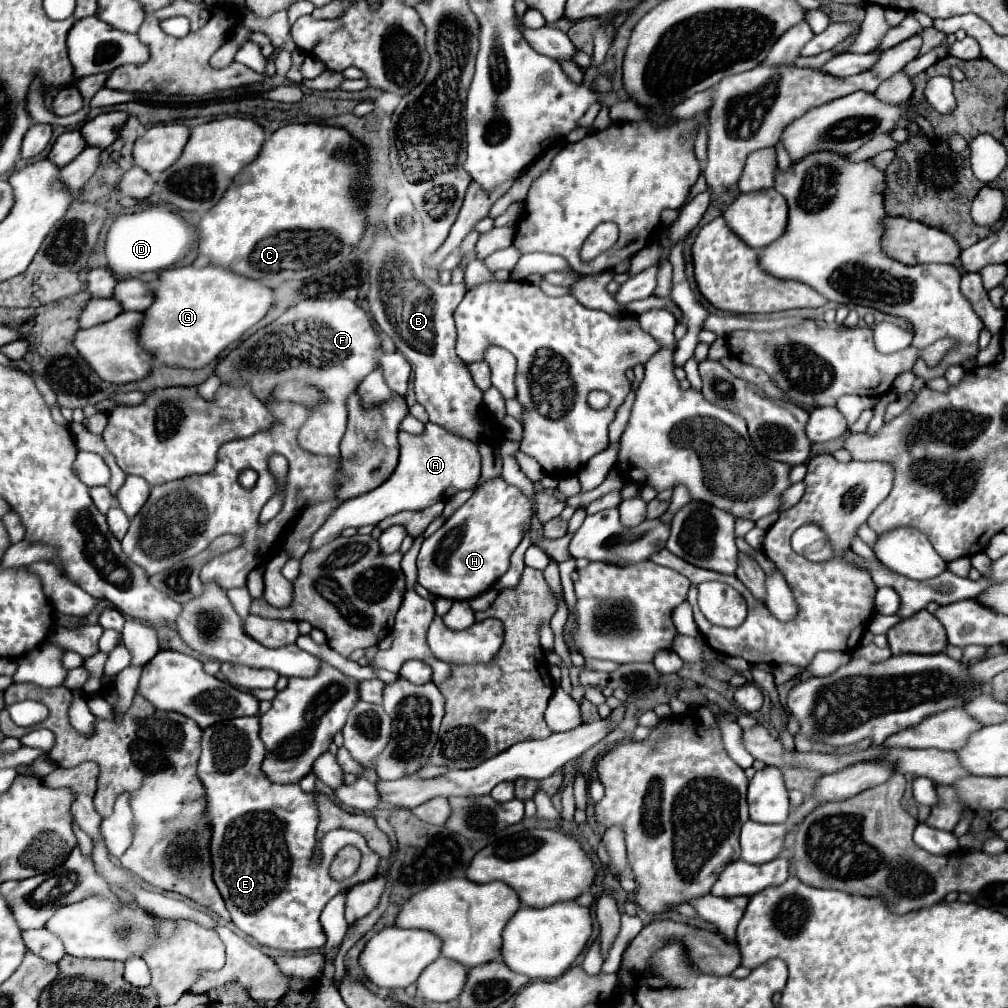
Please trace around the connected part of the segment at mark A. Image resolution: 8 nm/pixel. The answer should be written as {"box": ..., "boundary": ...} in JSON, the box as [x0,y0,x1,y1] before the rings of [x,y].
{"box":[312,422,480,550],"boundary":[[[428,422],[424,432],[418,436],[400,432],[398,442],[400,442],[400,462],[394,474],[368,494],[346,500],[312,536],[312,550],[338,538],[340,532],[348,526],[354,528],[366,524],[374,526],[386,516],[392,516],[402,510],[424,510],[442,500],[444,494],[448,494],[450,498],[460,490],[472,490],[480,480],[478,446],[474,446],[472,442],[462,442],[462,438],[454,438],[452,434],[446,434],[446,430],[442,430],[440,426]]]}

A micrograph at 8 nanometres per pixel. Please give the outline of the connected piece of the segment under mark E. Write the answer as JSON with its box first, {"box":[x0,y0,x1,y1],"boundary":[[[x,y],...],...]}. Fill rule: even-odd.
{"box":[198,716,380,952],"boundary":[[[256,716],[256,720],[232,718],[232,720],[226,720],[226,722],[218,722],[218,724],[214,724],[214,726],[208,726],[208,728],[204,730],[204,734],[202,734],[202,756],[200,756],[200,764],[198,764],[198,776],[200,776],[200,780],[202,780],[204,788],[206,788],[206,796],[208,796],[208,812],[206,812],[206,814],[208,814],[210,822],[212,822],[212,826],[214,826],[214,834],[212,834],[214,882],[216,882],[216,886],[218,886],[218,890],[220,890],[224,902],[226,902],[226,908],[228,908],[228,912],[230,912],[230,916],[232,916],[232,922],[234,922],[244,934],[248,934],[250,938],[254,938],[258,944],[268,946],[268,948],[276,948],[276,950],[284,950],[284,952],[320,950],[320,948],[326,944],[326,932],[324,932],[324,928],[320,926],[320,912],[324,910],[324,906],[328,904],[328,900],[330,900],[332,896],[336,896],[338,892],[348,890],[348,888],[352,888],[352,886],[356,886],[356,884],[362,884],[362,882],[374,878],[374,876],[376,876],[376,866],[378,866],[380,856],[368,848],[366,840],[364,840],[358,832],[342,830],[342,828],[340,828],[340,830],[328,832],[328,836],[324,838],[324,842],[322,842],[322,854],[324,854],[322,864],[310,864],[310,856],[312,856],[312,850],[314,850],[314,844],[316,844],[314,834],[316,834],[316,826],[318,826],[318,810],[316,810],[316,806],[314,806],[314,796],[312,796],[312,794],[304,794],[304,792],[300,790],[298,784],[276,784],[276,782],[272,782],[270,778],[266,778],[266,774],[262,774],[264,756],[266,756],[266,746],[264,746],[264,742],[262,742],[262,738],[260,738],[260,722],[258,722],[258,716]],[[346,844],[354,844],[354,846],[362,852],[362,864],[360,864],[358,872],[356,872],[352,878],[346,878],[346,880],[338,882],[338,880],[334,880],[334,878],[330,876],[330,862],[334,860],[336,852],[338,852],[342,846],[346,846]]]}

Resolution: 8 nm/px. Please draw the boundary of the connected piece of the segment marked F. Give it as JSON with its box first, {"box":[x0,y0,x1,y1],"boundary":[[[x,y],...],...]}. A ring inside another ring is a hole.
{"box":[216,298,380,456],"boundary":[[[310,298],[310,300],[304,300],[304,302],[288,308],[278,320],[274,320],[266,328],[260,328],[258,332],[254,332],[248,340],[240,342],[240,346],[236,350],[232,350],[232,354],[228,354],[218,364],[216,374],[222,378],[224,384],[236,384],[236,386],[250,384],[254,394],[262,402],[266,402],[270,398],[270,392],[278,382],[284,382],[288,378],[304,378],[304,382],[314,382],[320,390],[324,390],[328,402],[326,402],[326,406],[316,408],[310,414],[310,418],[298,432],[298,442],[306,452],[336,456],[342,434],[346,430],[346,418],[348,418],[346,404],[344,404],[346,396],[362,382],[364,376],[368,376],[374,368],[380,366],[378,350],[380,350],[378,334],[374,332],[366,312],[362,308],[358,308],[352,300],[346,300],[346,298],[312,300]]]}

